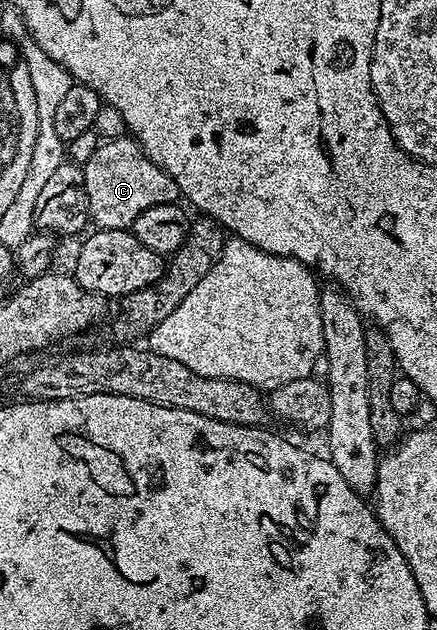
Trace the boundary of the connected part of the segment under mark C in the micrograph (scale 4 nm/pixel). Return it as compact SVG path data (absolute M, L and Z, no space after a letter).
M124 137L121 139L109 139L100 142L97 153L93 153L93 157L89 157L89 161L82 164L83 176L85 177L85 193L89 197L89 213L91 214L90 222L96 228L105 231L122 231L130 228L133 221L137 221L137 217L141 217L141 213L145 213L145 209L153 209L153 205L158 203L173 203L180 198L179 190L177 189L177 181L173 181L173 177L169 177L169 173L165 173L149 156L139 148L139 144L135 142L134 138Z

